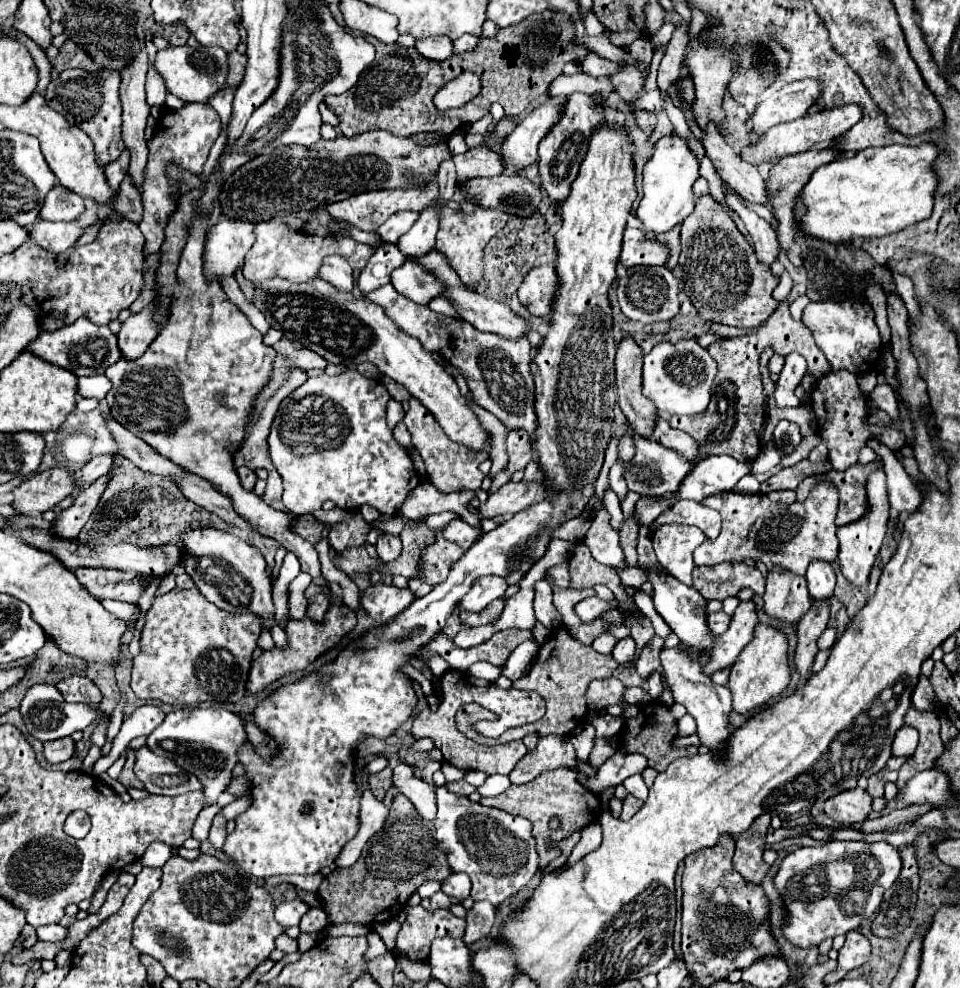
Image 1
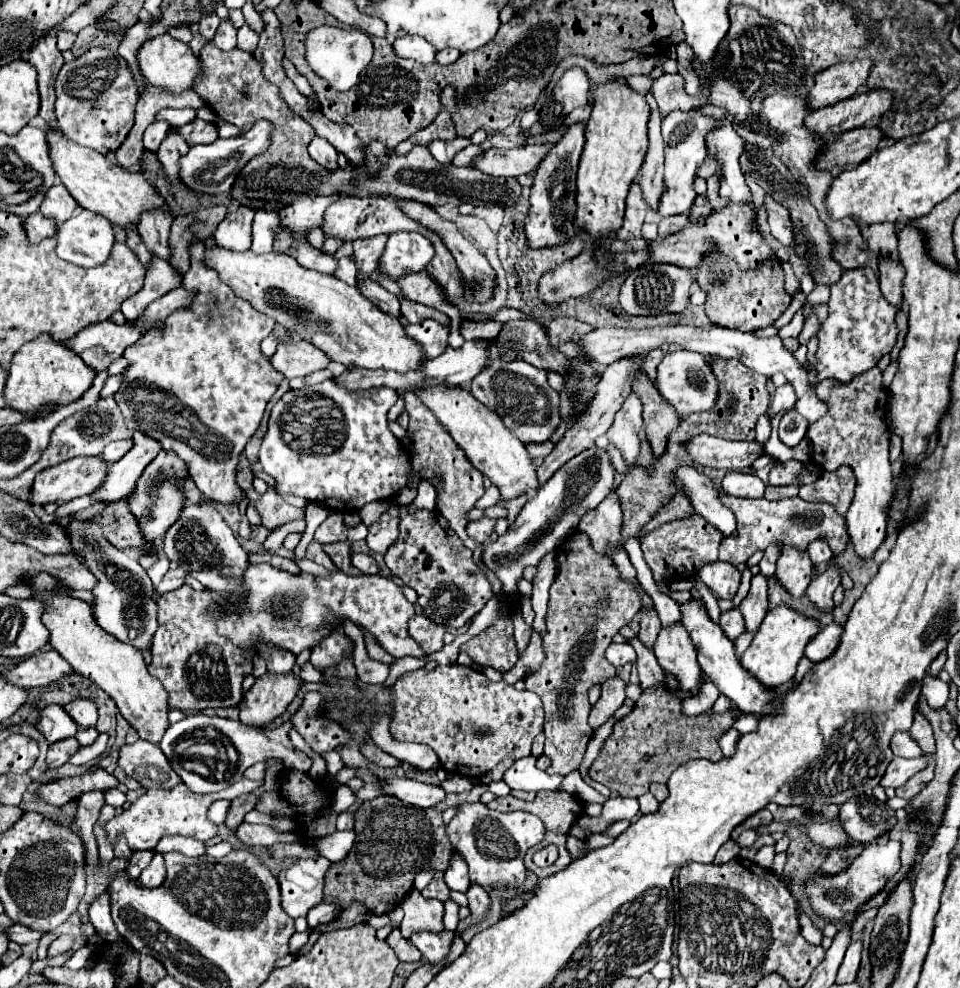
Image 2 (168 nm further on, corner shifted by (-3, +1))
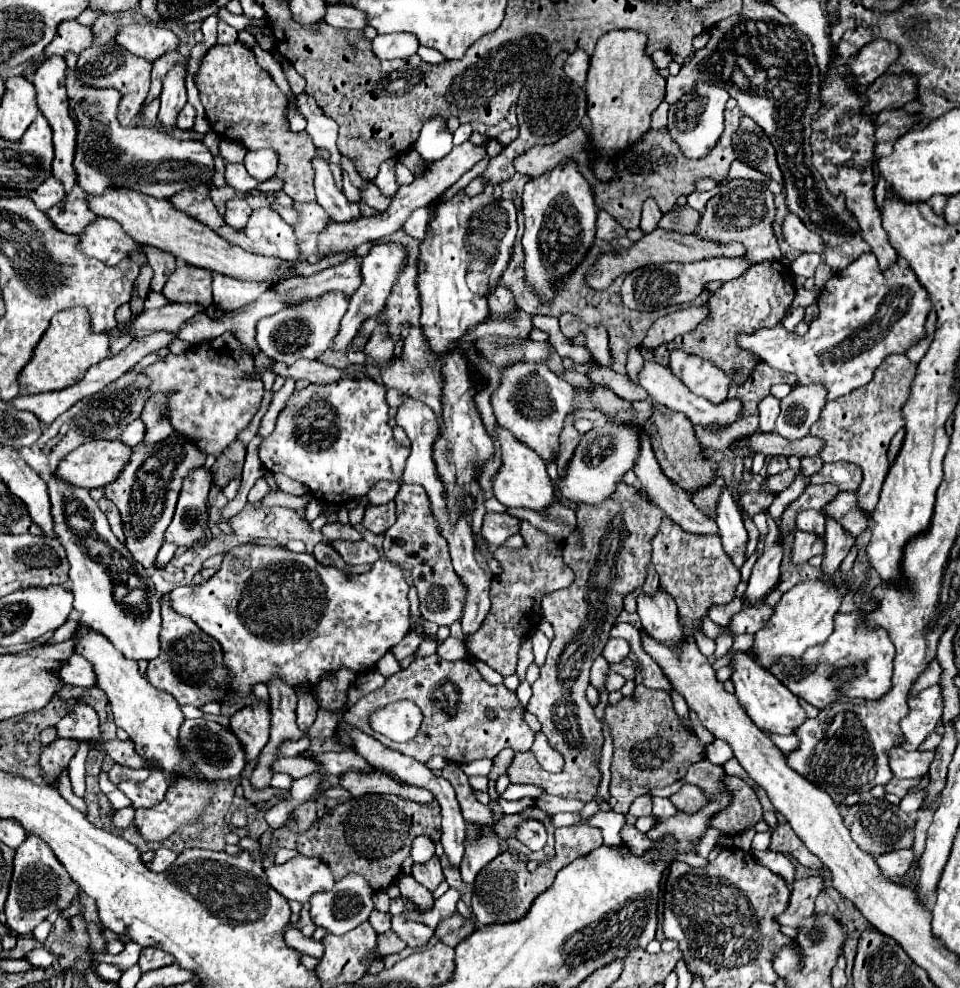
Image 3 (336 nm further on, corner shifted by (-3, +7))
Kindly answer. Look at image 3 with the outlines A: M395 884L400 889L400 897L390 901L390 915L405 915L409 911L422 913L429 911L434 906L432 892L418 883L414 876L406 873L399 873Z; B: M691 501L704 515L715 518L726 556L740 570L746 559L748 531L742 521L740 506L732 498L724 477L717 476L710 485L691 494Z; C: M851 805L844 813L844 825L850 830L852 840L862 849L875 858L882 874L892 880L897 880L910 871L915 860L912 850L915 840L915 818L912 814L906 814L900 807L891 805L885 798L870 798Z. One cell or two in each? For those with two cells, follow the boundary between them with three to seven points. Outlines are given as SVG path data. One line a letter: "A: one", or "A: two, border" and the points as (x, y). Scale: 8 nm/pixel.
A: two, border (401, 894), (405, 895), (423, 911)
B: two, border (727, 487), (718, 495), (714, 506), (715, 517)
C: two, border (911, 850), (909, 848), (895, 849), (892, 852), (882, 853), (874, 857)

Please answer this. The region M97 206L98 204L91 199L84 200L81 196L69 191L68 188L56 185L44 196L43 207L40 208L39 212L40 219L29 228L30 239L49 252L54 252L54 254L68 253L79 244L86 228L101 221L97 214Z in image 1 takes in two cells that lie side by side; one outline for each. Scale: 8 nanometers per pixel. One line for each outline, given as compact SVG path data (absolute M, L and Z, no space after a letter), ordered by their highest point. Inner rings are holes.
M61 185L54 186L44 196L39 216L52 222L76 220L85 210L85 200Z
M86 199L85 205L85 210L76 220L52 222L38 219L29 228L30 239L41 245L42 248L49 250L49 252L54 252L54 254L68 253L79 244L86 228L101 221L97 214L98 204L91 199Z

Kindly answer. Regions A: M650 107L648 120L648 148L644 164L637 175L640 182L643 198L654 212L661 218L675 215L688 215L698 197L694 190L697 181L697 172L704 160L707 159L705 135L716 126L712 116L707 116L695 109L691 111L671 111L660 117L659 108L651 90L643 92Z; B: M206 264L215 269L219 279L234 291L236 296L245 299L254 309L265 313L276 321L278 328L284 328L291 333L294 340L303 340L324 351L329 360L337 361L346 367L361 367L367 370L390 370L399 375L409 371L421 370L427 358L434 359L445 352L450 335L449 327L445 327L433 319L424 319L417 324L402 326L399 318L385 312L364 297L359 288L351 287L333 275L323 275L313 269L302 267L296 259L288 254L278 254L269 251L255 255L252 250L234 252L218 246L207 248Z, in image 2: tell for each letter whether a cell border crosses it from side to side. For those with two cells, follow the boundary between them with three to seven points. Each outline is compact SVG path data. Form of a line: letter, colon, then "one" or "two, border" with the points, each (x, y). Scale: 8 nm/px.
A: two, border (663, 120), (660, 123), (660, 133), (663, 142), (663, 191), (658, 199), (657, 210)
B: two, border (405, 326), (405, 332), (422, 345), (428, 357)

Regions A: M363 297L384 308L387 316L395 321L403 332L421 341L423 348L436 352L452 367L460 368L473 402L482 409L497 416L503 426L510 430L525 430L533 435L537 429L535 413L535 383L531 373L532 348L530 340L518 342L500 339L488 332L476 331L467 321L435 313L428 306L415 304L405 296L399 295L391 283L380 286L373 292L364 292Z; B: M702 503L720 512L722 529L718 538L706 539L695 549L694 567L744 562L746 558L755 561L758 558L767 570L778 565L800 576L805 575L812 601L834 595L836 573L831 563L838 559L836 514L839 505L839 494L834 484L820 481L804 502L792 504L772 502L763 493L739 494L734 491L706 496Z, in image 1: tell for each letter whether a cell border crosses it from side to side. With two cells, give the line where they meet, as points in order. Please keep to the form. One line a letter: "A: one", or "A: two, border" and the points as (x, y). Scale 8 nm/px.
A: one
B: two, border (830, 563), (823, 559), (813, 559), (807, 565), (804, 574)

